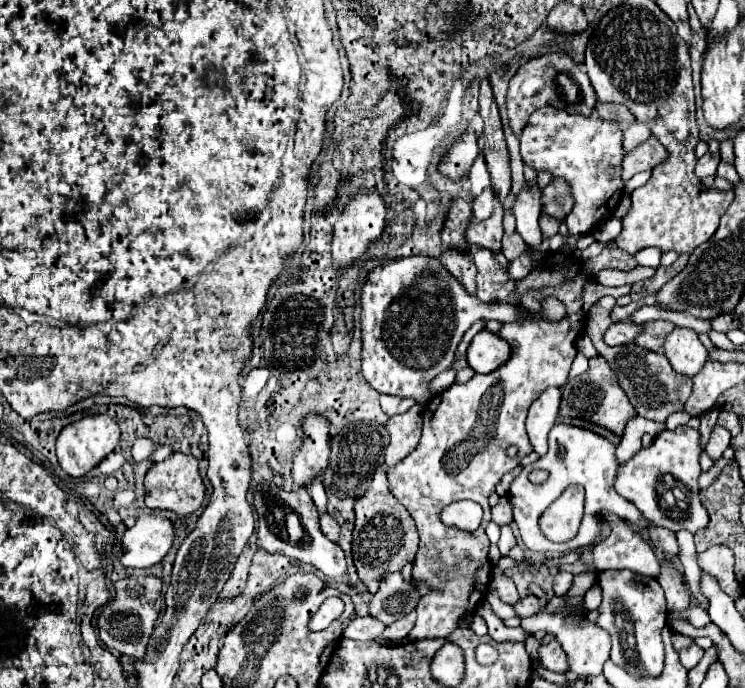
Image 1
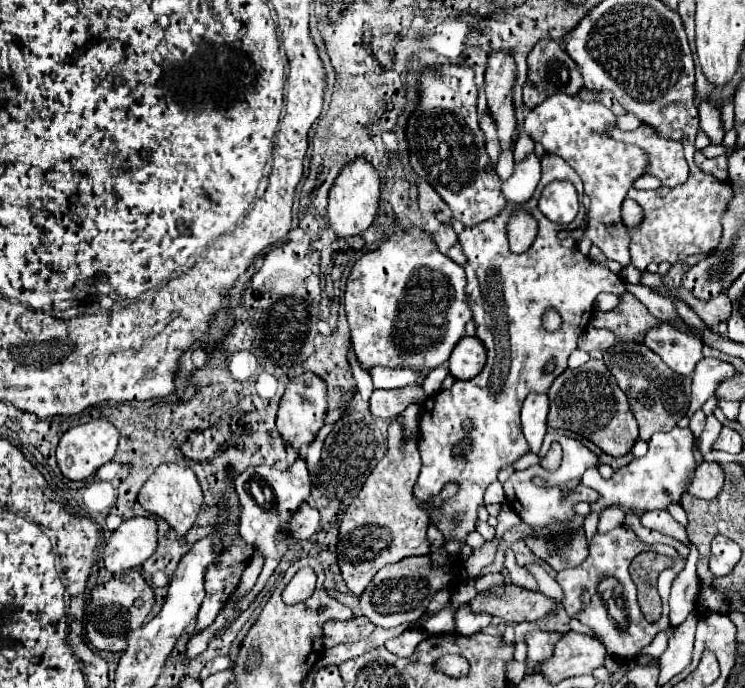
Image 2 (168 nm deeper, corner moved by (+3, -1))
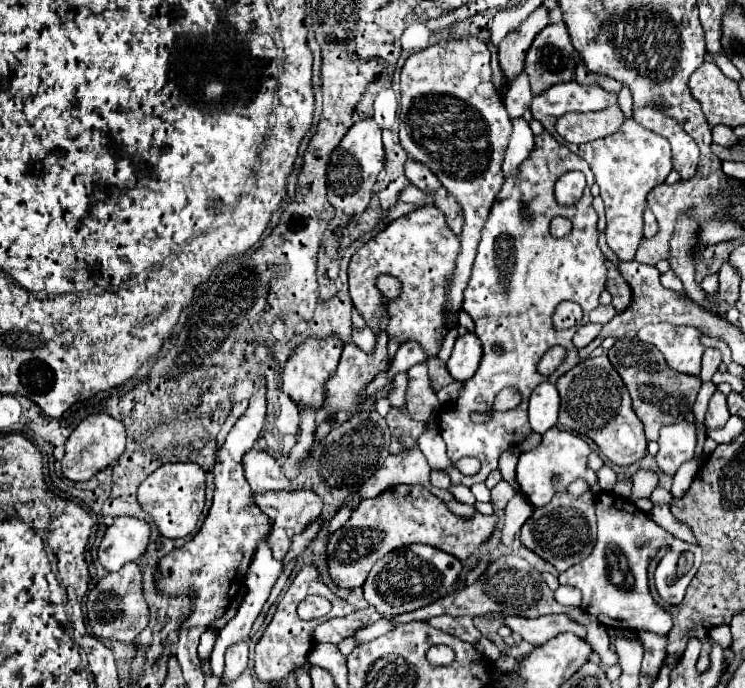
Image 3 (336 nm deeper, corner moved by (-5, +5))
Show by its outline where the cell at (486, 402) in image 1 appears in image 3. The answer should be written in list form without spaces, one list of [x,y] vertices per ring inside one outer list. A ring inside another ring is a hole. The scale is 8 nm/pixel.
[[[543,131],[541,135],[535,135],[535,149],[517,167],[517,175],[505,177],[505,183],[495,197],[483,227],[483,237],[473,263],[473,275],[469,279],[469,287],[465,289],[463,301],[463,311],[473,317],[475,335],[483,343],[483,359],[477,373],[463,383],[457,403],[449,405],[439,415],[439,433],[445,439],[447,455],[453,461],[453,465],[447,469],[453,483],[467,487],[473,483],[483,483],[487,475],[497,469],[501,451],[505,451],[509,445],[521,443],[531,433],[527,405],[533,389],[543,381],[555,383],[577,363],[577,349],[573,347],[571,339],[579,327],[555,331],[551,315],[561,301],[575,301],[583,307],[581,325],[585,325],[589,323],[589,313],[599,305],[599,295],[605,289],[605,257],[597,247],[599,217],[591,205],[591,185],[594,183],[589,165],[561,145],[551,133]],[[569,171],[583,172],[587,187],[575,205],[561,207],[555,201],[555,182]],[[553,217],[567,217],[573,223],[567,237],[555,239],[549,233],[549,223]],[[493,343],[501,343],[505,347],[503,353],[495,353]],[[555,345],[565,347],[567,355],[553,375],[543,377],[537,373],[537,363],[545,351]],[[503,387],[517,387],[523,395],[521,405],[509,413],[493,411],[493,399]],[[473,411],[485,411],[491,417],[487,423],[473,423],[469,417]],[[467,455],[479,457],[481,461],[481,471],[473,477],[463,475],[455,467],[455,463]]]

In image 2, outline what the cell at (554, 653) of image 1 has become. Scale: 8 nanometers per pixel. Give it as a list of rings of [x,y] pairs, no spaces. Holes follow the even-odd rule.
[[[531,631],[527,633],[527,657],[535,665],[545,663],[553,657],[555,643],[561,639],[561,633],[549,633],[549,631]]]

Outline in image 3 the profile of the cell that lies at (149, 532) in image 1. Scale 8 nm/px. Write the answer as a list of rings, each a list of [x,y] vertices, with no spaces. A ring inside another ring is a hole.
[[[115,517],[97,549],[99,563],[105,571],[119,571],[125,563],[135,561],[145,553],[149,535],[151,529],[145,521],[135,517]]]

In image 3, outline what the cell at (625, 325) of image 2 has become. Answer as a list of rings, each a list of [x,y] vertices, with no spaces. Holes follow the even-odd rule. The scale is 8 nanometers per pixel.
[[[607,265],[607,285],[605,285],[605,289],[613,295],[613,307],[617,311],[625,311],[625,307],[629,307],[631,287],[627,285],[627,281],[621,277],[621,273],[613,265]]]

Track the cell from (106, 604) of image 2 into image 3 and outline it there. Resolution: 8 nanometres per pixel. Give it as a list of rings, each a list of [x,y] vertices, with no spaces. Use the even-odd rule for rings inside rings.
[[[125,563],[121,571],[107,573],[87,595],[87,619],[95,637],[133,643],[149,623],[149,607],[141,595],[141,571],[137,563]]]

